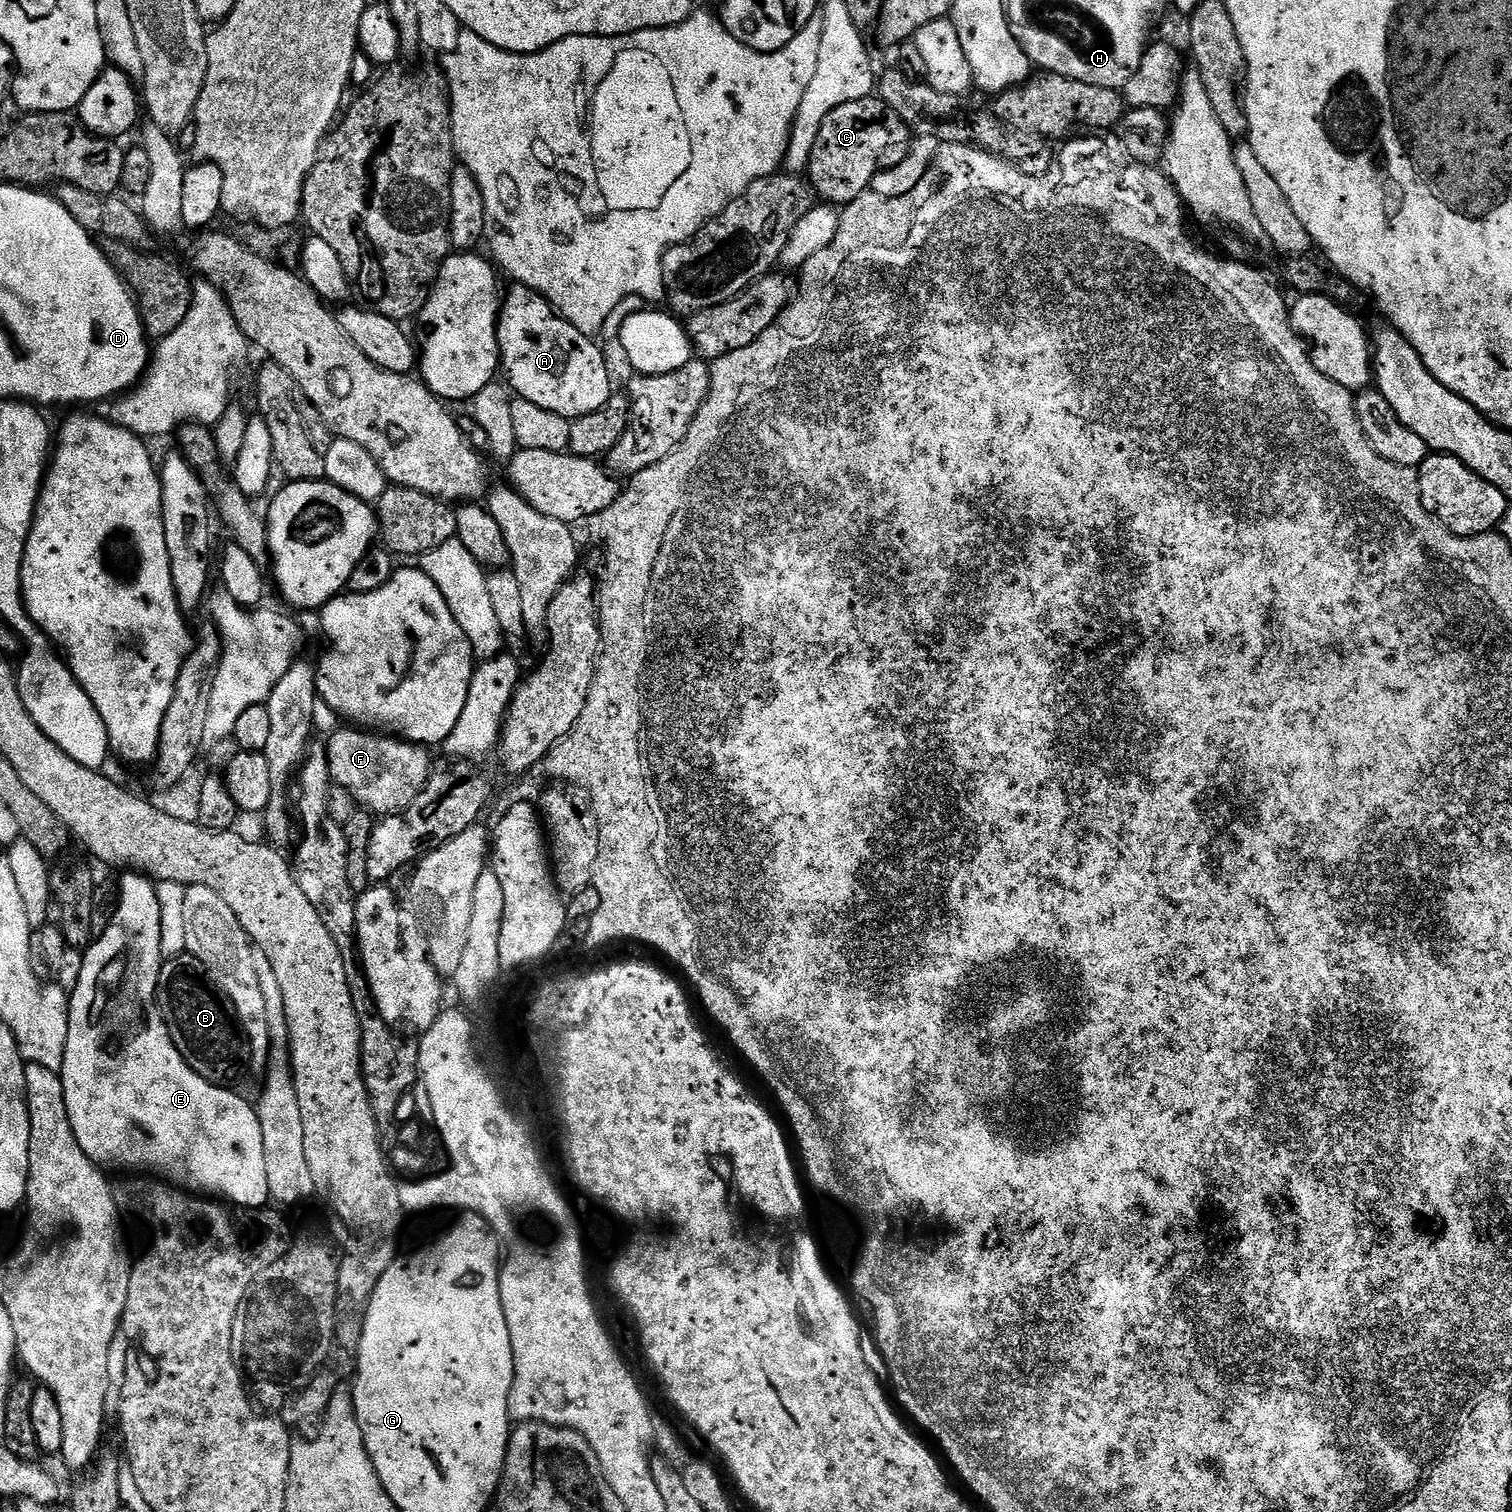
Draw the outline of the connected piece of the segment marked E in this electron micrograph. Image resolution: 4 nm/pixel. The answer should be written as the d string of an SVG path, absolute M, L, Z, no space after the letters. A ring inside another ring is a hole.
M129 871L121 880L118 880L118 895L111 913L112 925L104 933L97 935L83 953L82 972L78 978L78 986L70 994L68 1002L68 1033L66 1034L66 1054L64 1065L60 1071L60 1081L64 1083L66 1094L66 1114L70 1118L70 1126L74 1130L74 1138L78 1138L78 1146L101 1169L125 1168L132 1174L147 1174L152 1178L159 1178L181 1190L187 1190L192 1194L203 1194L208 1198L223 1198L233 1205L242 1208L265 1207L270 1197L267 1190L265 1159L263 1158L262 1127L259 1125L257 1109L252 1104L248 1105L238 1093L232 1092L231 1087L211 1084L206 1078L202 1078L189 1064L178 1054L170 1034L166 1030L159 1012L156 1010L156 983L162 957L162 914L158 906L158 894L156 884L149 877Z

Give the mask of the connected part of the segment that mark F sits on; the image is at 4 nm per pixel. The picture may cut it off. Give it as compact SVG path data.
M356 726L337 728L327 737L326 747L333 785L350 790L357 805L376 818L404 812L422 794L434 771L427 747Z

